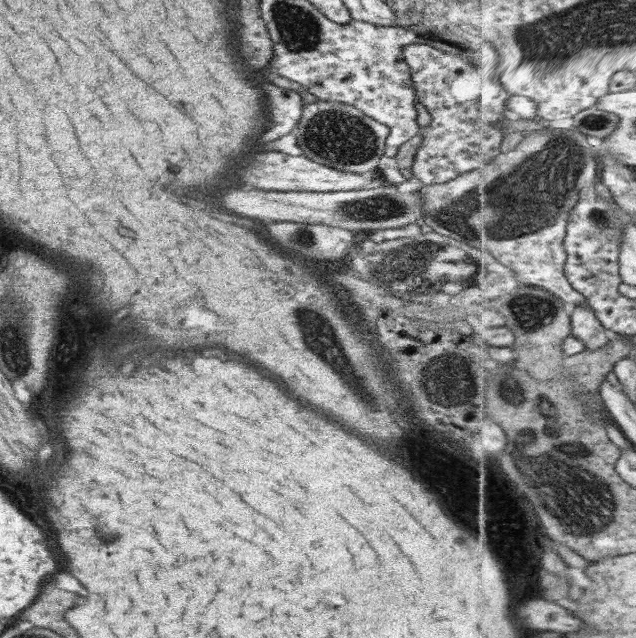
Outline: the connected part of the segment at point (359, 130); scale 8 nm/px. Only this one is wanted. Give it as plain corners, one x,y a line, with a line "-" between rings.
326,100
304,104
297,124
297,144
304,156
338,171
363,174
377,170
380,157
385,155
389,127
353,105

